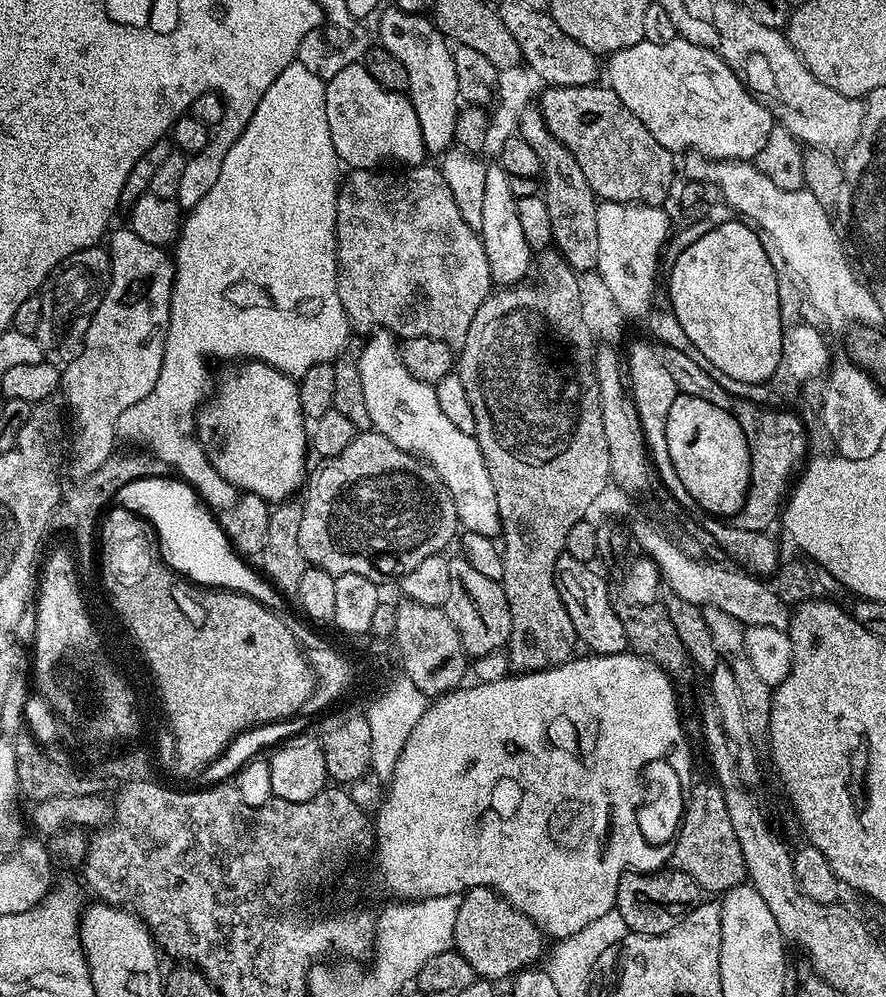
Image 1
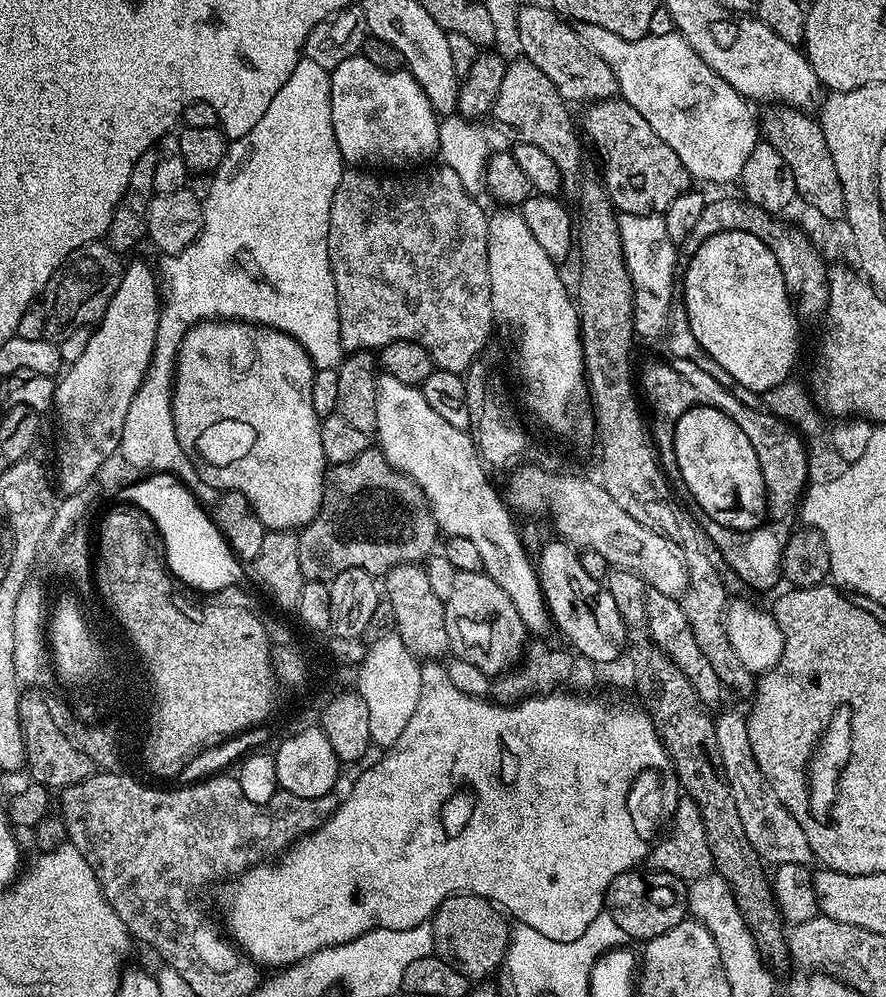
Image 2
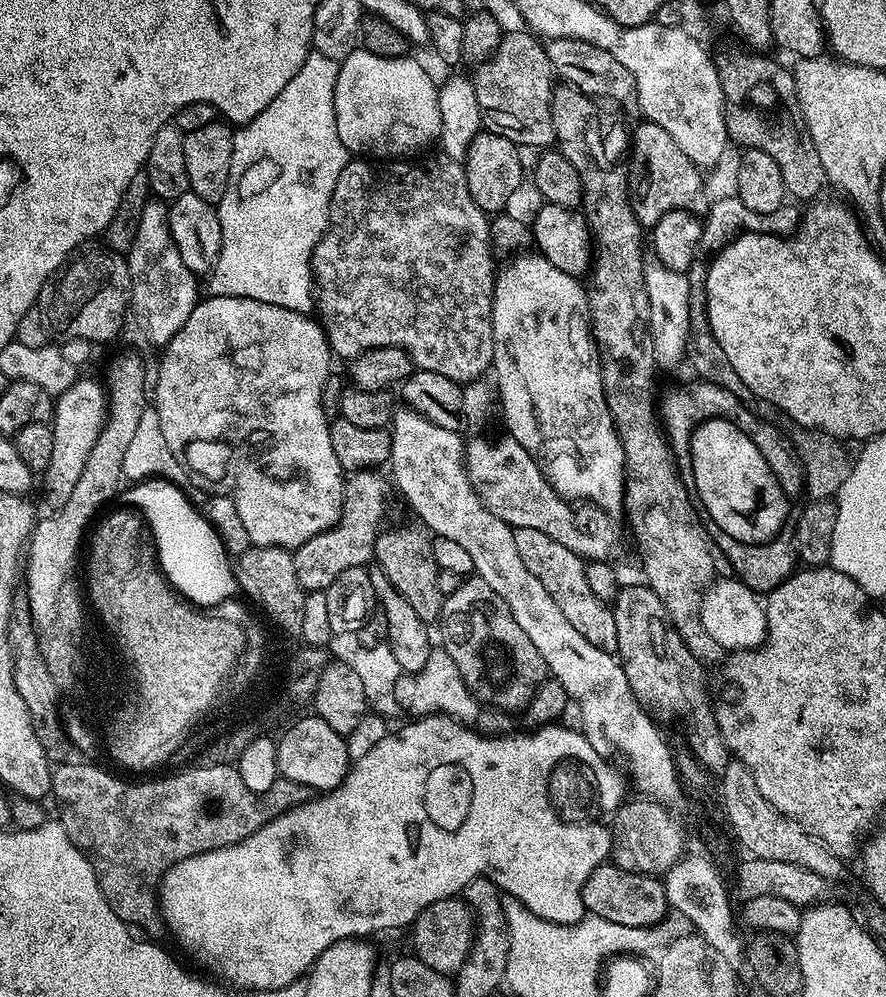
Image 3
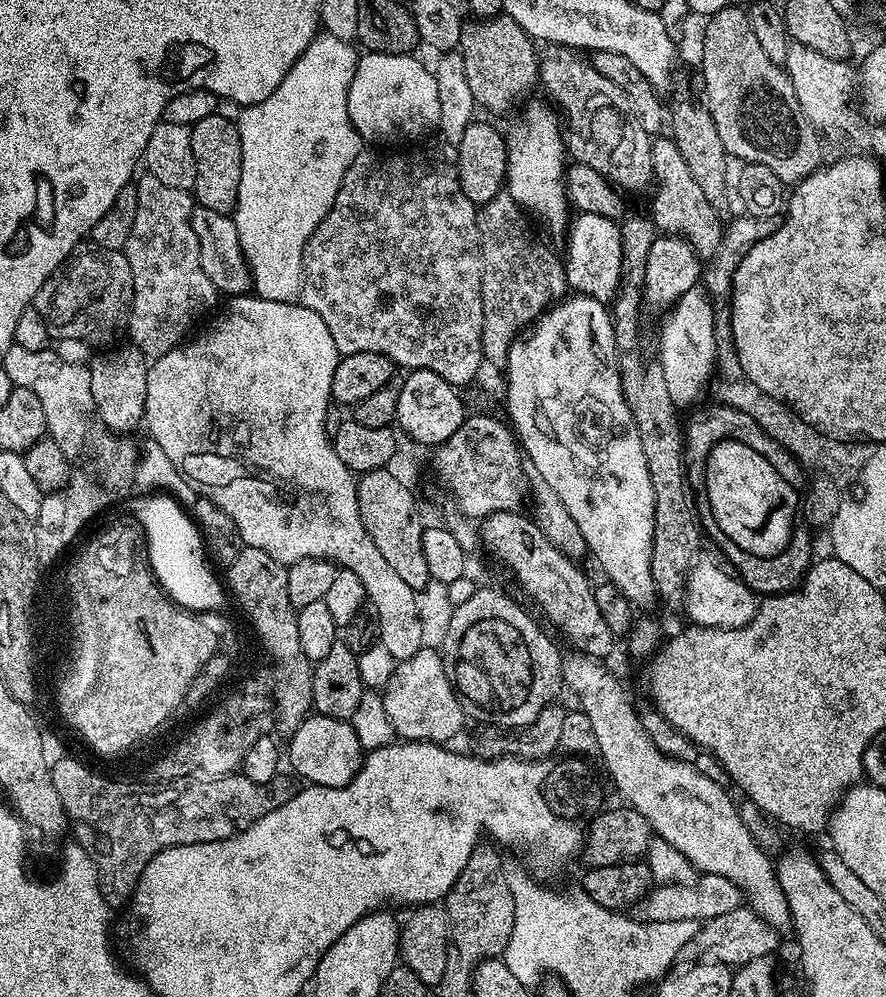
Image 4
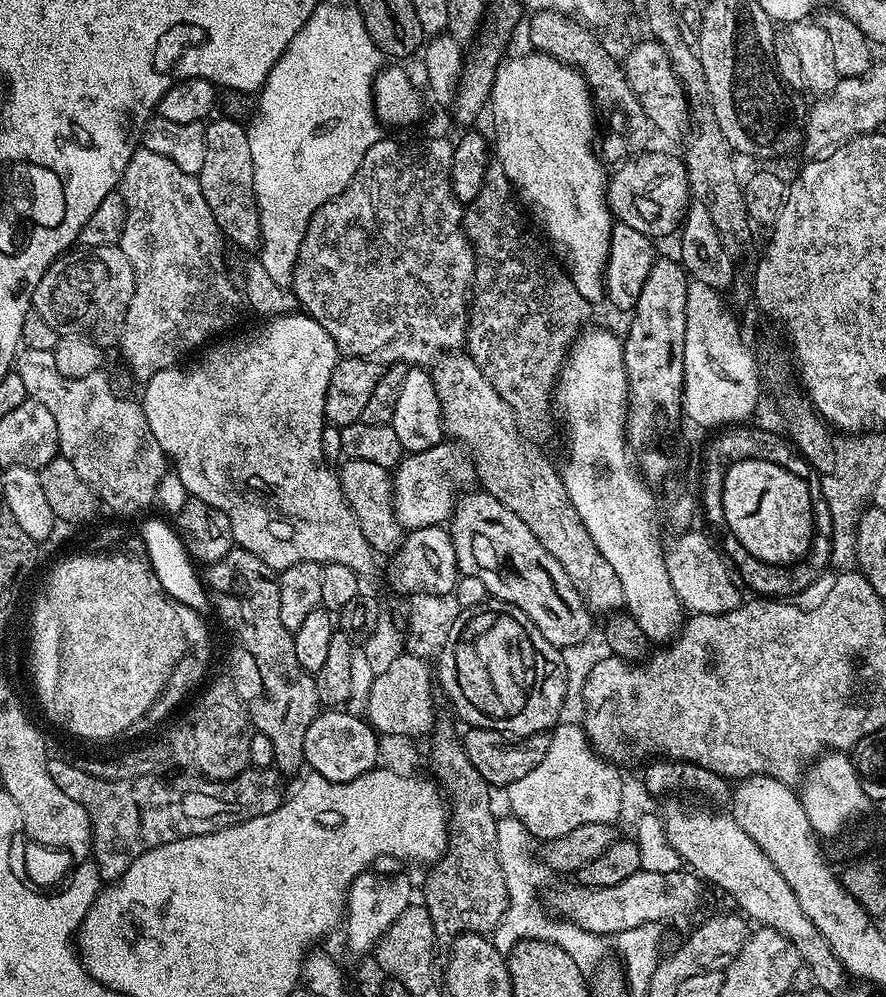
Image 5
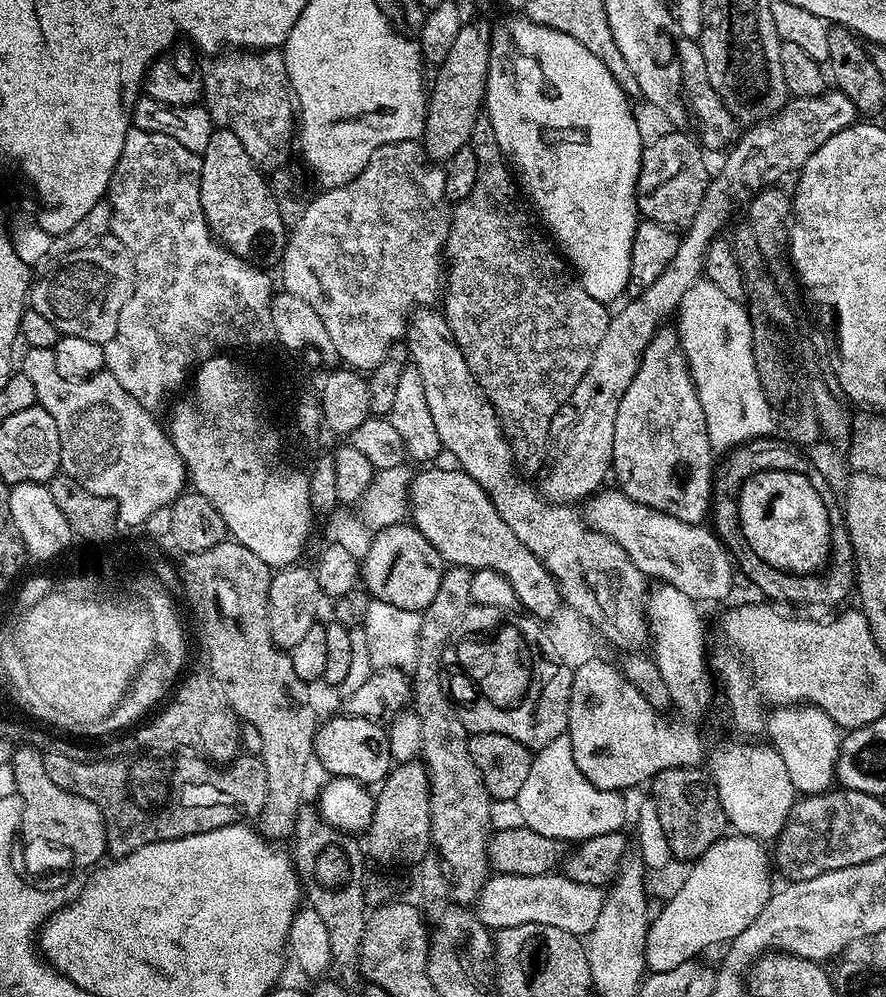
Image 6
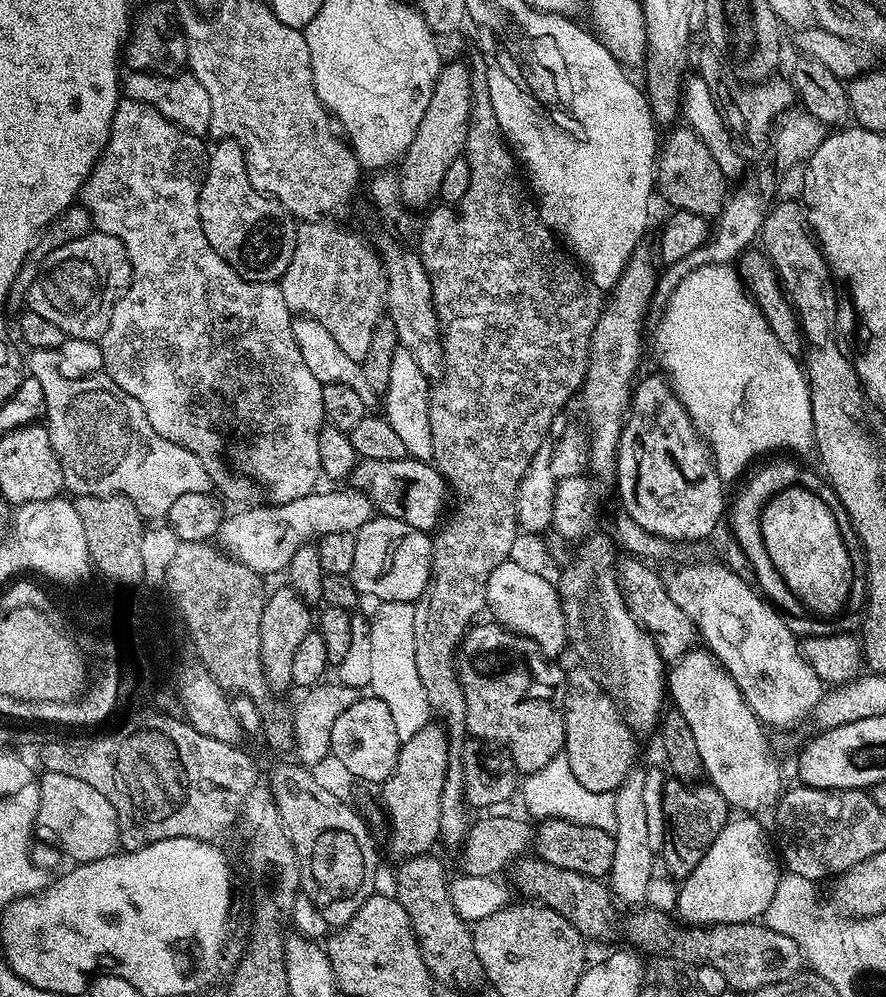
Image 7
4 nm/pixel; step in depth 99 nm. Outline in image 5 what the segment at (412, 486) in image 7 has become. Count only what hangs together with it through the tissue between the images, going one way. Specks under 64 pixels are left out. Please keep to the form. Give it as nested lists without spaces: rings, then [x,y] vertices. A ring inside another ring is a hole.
[[[471,492],[457,499],[456,509],[452,511],[450,523],[447,525],[454,542],[459,575],[479,578],[482,586],[486,586],[489,597],[522,610],[522,614],[526,614],[530,622],[534,622],[534,626],[542,630],[542,638],[546,638],[546,642],[550,642],[554,647],[567,650],[576,643],[583,642],[593,632],[593,613],[574,582],[570,582],[570,574],[562,570],[562,562],[558,562],[558,558],[554,558],[554,554],[550,554],[550,550],[546,550],[546,546],[542,546],[538,538],[534,538],[534,530],[530,530],[530,526],[526,526],[526,522],[522,522],[522,518],[518,518],[514,510],[506,510],[506,506],[502,506],[502,502],[498,502],[498,498],[488,492]]]

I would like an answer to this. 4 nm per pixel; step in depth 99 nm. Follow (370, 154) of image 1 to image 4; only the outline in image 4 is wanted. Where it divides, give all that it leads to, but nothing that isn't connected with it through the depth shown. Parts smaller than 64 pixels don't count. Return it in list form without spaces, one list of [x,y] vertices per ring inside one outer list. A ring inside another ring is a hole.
[[[365,51],[363,55],[356,61],[356,69],[354,70],[354,78],[350,82],[350,90],[348,91],[348,117],[354,126],[354,130],[360,135],[361,141],[370,143],[372,146],[384,146],[380,144],[392,144],[388,146],[396,146],[399,140],[416,140],[419,136],[424,136],[427,132],[435,133],[440,122],[440,111],[438,110],[438,90],[436,89],[436,73],[431,67],[428,68],[420,60],[415,60],[415,55],[395,56],[394,54],[384,54]]]

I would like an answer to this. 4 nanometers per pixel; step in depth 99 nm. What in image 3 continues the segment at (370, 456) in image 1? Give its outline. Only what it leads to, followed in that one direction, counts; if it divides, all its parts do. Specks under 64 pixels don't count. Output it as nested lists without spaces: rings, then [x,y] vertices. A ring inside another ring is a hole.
[[[383,471],[353,472],[344,485],[344,505],[340,520],[325,532],[319,532],[293,552],[294,570],[305,593],[323,592],[342,574],[342,570],[367,565],[376,555],[376,539],[385,527],[384,515],[388,512],[388,499],[394,496],[394,488]]]

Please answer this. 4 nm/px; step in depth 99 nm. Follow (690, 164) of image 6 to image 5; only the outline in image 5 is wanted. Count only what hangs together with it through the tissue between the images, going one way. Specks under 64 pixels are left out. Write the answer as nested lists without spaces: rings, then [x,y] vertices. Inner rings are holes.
[[[646,152],[621,166],[609,177],[608,206],[621,224],[633,227],[653,240],[679,229],[692,198],[685,161],[666,152]]]

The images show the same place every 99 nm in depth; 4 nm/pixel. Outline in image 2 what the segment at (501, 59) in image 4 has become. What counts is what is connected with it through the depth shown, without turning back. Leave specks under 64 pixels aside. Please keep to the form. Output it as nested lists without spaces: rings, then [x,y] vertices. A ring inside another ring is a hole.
[[[519,58],[507,65],[490,116],[496,119],[501,134],[508,142],[538,146],[558,166],[563,176],[563,187],[575,189],[578,184],[576,175],[580,172],[581,137],[572,133],[572,118],[567,107],[569,105],[554,82],[550,82],[550,78],[546,78],[546,74],[542,74],[534,63]]]

